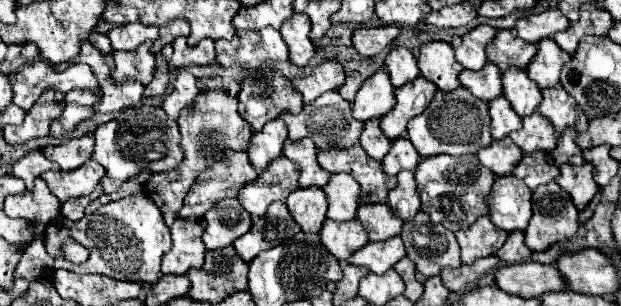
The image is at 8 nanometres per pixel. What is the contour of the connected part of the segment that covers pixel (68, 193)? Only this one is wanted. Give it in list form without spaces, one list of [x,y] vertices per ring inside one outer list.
[[[92,159],[70,173],[62,173],[62,171],[60,173],[52,173],[52,171],[42,173],[42,179],[50,187],[50,191],[58,197],[60,203],[64,203],[68,199],[78,199],[78,197],[90,195],[102,177],[104,177],[104,167],[100,167],[100,163],[96,163]]]

